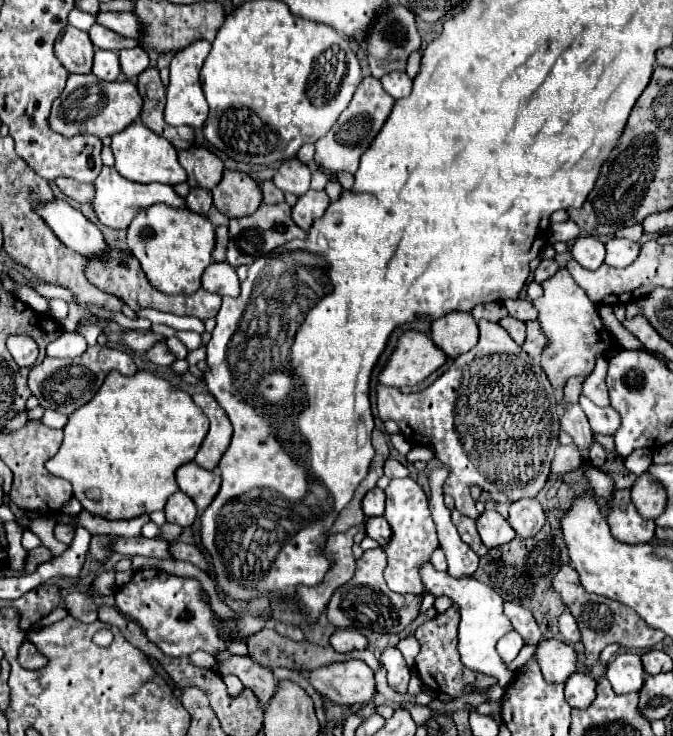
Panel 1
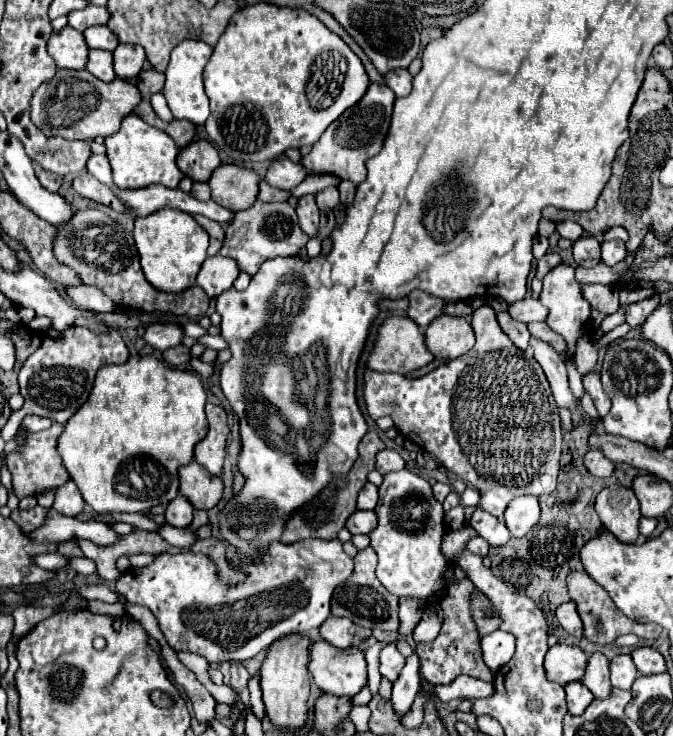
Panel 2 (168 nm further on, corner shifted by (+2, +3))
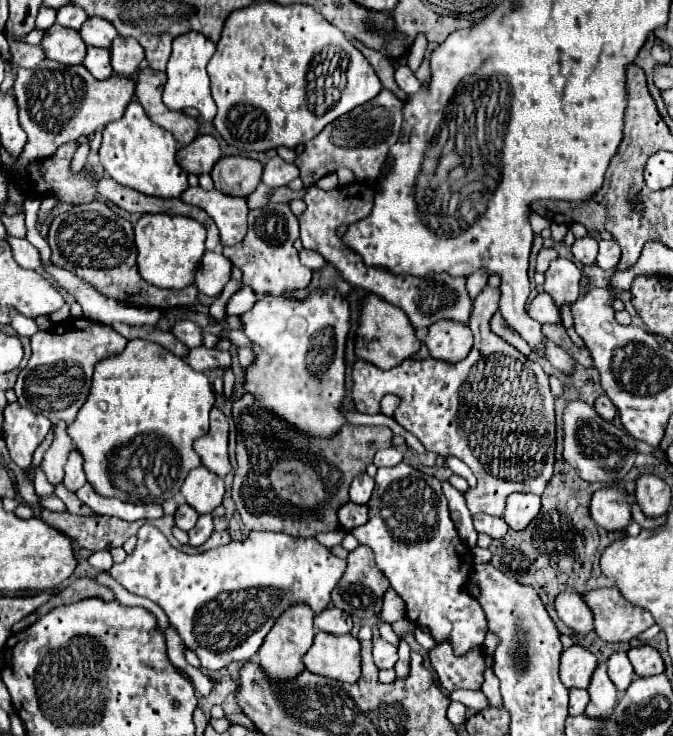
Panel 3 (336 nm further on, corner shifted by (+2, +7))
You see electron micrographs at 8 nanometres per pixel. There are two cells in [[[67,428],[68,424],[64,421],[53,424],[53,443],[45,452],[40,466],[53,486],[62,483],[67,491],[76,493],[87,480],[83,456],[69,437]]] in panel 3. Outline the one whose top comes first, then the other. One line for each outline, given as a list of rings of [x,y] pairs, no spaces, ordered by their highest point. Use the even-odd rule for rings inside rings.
[[[64,421],[53,424],[54,438],[49,450],[45,452],[45,456],[42,460],[43,472],[47,476],[47,480],[58,486],[63,482],[64,479],[64,467],[67,463],[67,457],[71,450],[74,442],[67,433],[68,424]]]
[[[72,446],[67,457],[67,463],[64,467],[64,479],[62,484],[67,491],[76,493],[87,483],[84,471],[84,459],[80,455],[78,448]]]

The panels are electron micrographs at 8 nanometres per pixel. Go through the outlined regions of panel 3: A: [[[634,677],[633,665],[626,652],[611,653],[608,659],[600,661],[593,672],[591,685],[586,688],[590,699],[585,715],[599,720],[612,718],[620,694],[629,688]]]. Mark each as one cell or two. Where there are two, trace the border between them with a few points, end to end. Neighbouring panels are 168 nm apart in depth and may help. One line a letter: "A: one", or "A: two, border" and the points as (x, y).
A: two, border (605, 660), (606, 674), (619, 694)

